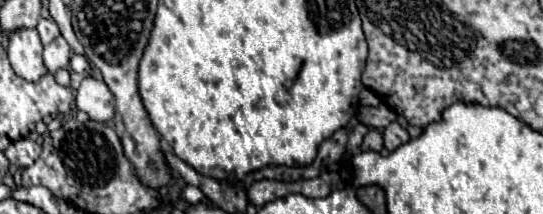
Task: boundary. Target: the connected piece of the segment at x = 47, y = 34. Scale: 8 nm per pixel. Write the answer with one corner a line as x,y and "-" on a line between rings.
41,18
41,20
39,20
39,24
37,24
37,32
39,32
39,36
41,36
41,42
43,42
43,44
53,42
53,40
61,34
59,26
57,26
51,18

